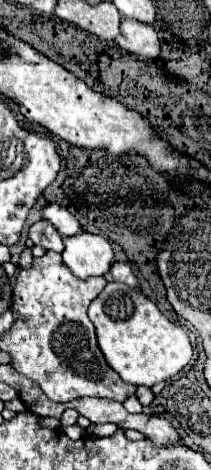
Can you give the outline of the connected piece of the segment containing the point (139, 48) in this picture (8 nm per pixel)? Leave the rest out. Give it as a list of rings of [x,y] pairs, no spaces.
[[[133,18],[121,20],[121,32],[115,42],[129,54],[145,58],[157,58],[161,48],[153,26],[147,26],[145,22],[135,22]]]

